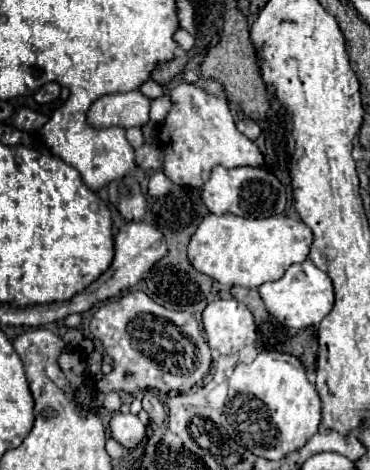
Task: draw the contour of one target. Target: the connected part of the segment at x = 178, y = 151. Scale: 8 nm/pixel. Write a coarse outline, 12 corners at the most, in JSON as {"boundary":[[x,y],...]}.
{"boundary":[[170,90],[164,174],[204,186],[212,166],[262,166],[226,98]]}

